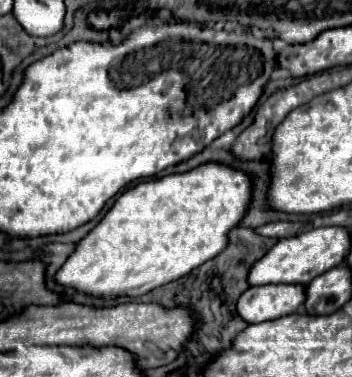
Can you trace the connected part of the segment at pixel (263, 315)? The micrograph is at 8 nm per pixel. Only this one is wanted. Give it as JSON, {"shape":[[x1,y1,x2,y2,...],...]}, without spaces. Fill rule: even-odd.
{"shape":[[258,285,250,287,240,297,240,315,248,323,272,321,284,315,292,315,302,309,306,301,306,287,296,285]]}

